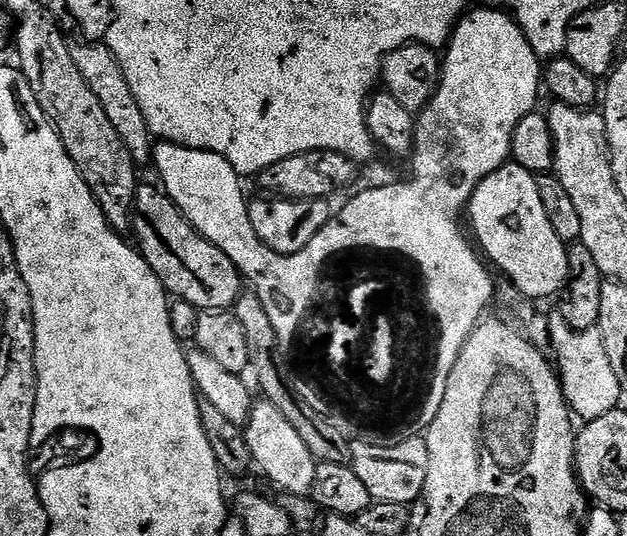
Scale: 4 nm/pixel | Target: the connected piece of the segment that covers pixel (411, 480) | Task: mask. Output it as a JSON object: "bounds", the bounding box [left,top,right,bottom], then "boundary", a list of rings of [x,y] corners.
{"bounds":[350,436,428,506],"boundary":[[[422,436],[397,442],[391,447],[351,441],[350,465],[356,476],[360,476],[364,488],[368,488],[373,501],[410,506],[417,498],[419,501],[423,497],[426,489],[428,444]]]}

